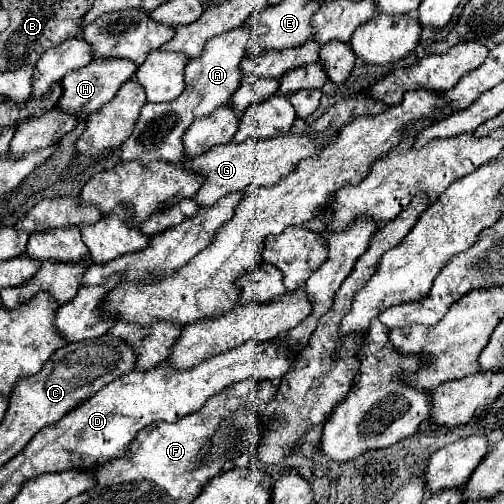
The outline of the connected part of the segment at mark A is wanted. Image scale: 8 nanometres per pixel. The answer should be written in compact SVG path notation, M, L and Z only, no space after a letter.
M250 21L242 23L238 29L232 29L228 33L212 37L206 45L200 57L192 59L186 65L186 89L180 97L168 103L146 103L140 111L140 119L132 131L132 135L122 143L122 161L142 159L142 163L150 163L152 159L164 159L178 163L184 153L182 135L184 131L200 117L210 115L220 105L228 103L234 91L240 85L242 69L240 63L244 57L248 57L248 47L252 45L252 31Z

